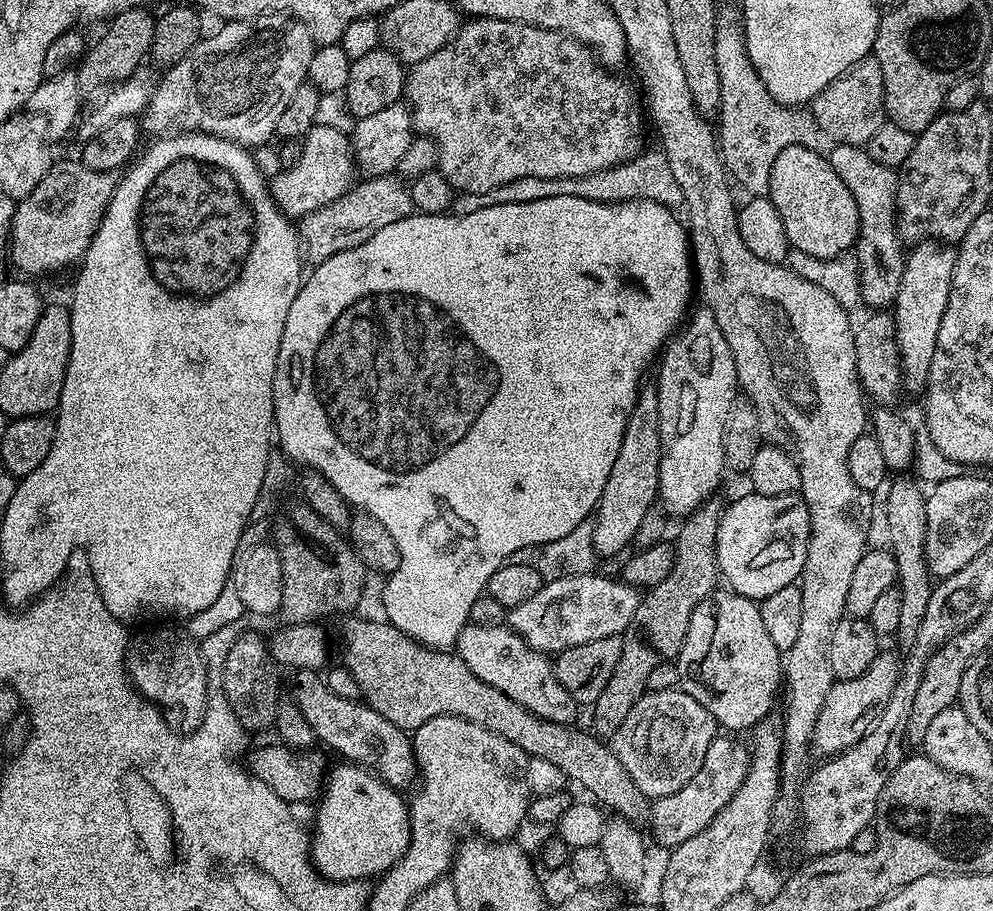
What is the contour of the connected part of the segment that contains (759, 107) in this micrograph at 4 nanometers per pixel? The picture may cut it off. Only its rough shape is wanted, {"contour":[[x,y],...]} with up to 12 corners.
{"contour":[[741,29],[715,34],[718,143],[754,198],[790,145],[819,147],[809,109],[777,103]]}

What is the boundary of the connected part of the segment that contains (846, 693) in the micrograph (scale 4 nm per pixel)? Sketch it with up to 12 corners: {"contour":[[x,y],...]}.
{"contour":[[881,651],[858,678],[836,680],[811,751],[831,758],[882,714],[902,660]]}

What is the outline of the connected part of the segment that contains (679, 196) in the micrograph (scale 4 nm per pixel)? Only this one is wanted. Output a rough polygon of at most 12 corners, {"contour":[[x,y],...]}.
{"contour":[[662,150],[574,178],[514,178],[453,195],[451,215],[573,196],[683,209]]}

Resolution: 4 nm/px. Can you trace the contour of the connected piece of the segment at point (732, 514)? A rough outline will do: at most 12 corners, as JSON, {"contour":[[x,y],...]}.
{"contour":[[749,491],[720,513],[716,564],[761,601],[799,581],[799,494]]}

